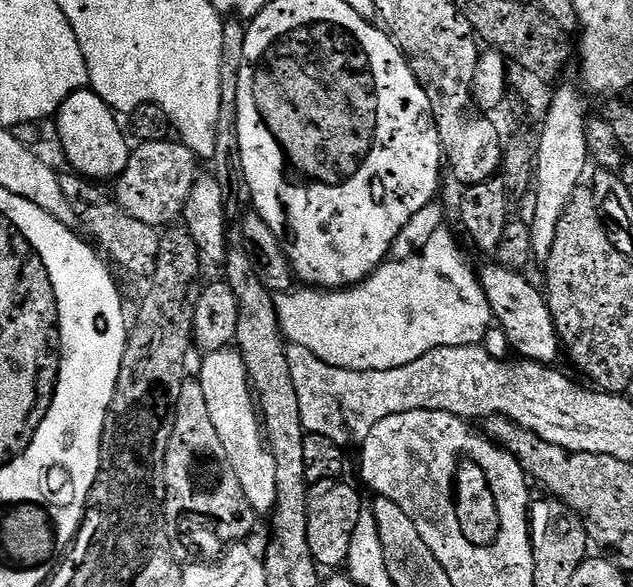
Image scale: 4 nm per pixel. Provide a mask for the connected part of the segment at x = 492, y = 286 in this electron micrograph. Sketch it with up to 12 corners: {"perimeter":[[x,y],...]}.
{"perimeter":[[498,262],[479,272],[518,357],[552,365],[562,347],[538,285]]}

